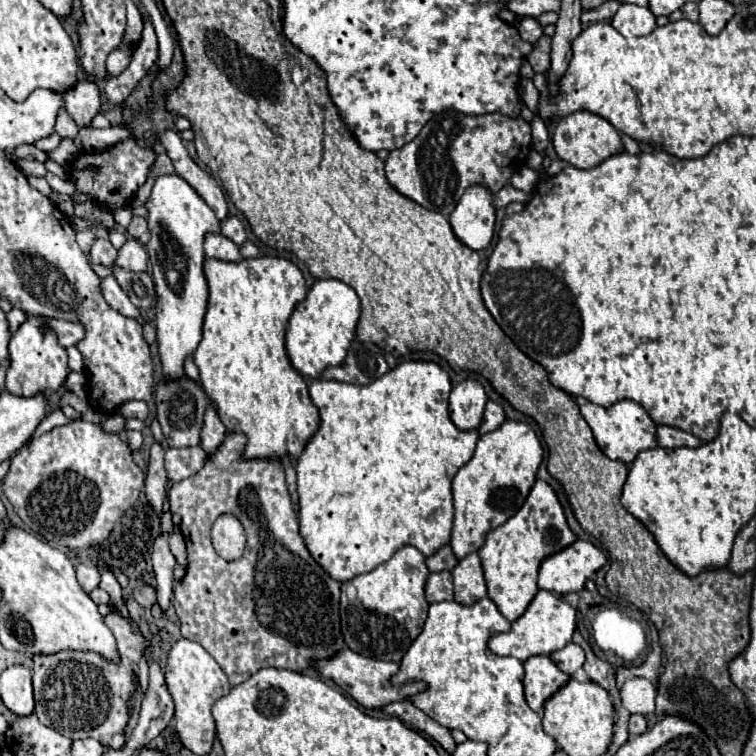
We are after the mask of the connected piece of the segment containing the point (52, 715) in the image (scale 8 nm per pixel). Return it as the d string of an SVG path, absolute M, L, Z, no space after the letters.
M109 613L105 617L105 623L111 625L111 631L117 639L117 649L121 653L121 663L115 665L103 657L99 657L97 653L53 653L51 657L33 657L33 689L35 689L35 713L39 717L39 721L51 729L55 729L57 733L61 733L63 737L69 737L73 741L77 739L97 739L101 745L109 747L111 737L119 731L123 731L127 727L127 697L129 693L135 689L133 681L131 681L131 673L137 671L137 663L141 659L141 653L145 651L145 639L137 633L133 633L131 625L127 619Z

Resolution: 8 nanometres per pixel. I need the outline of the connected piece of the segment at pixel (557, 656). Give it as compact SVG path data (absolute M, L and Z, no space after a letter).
M569 643L569 645L565 645L563 649L551 653L551 659L555 661L555 665L557 665L561 671L573 675L579 667L583 667L583 663L585 663L585 651L583 651L579 645Z

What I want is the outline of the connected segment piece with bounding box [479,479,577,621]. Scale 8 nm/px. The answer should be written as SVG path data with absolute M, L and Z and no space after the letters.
M537 479L523 507L503 525L491 529L485 535L483 547L479 549L479 557L487 581L487 597L497 605L497 609L509 621L517 621L533 601L535 593L539 591L537 589L539 565L549 555L567 549L575 541L577 537L565 519L555 489L547 481Z

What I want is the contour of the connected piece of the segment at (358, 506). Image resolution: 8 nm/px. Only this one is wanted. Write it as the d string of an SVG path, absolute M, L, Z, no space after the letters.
M403 361L389 373L385 373L381 379L373 381L371 385L351 385L351 383L339 383L339 381L327 381L327 379L315 379L309 385L309 395L313 405L321 413L321 425L319 431L311 437L307 443L303 455L297 461L297 491L299 491L299 529L305 539L305 545L309 553L335 577L337 581L349 581L355 575L373 571L401 547L401 545L413 545L417 547L425 557L433 555L437 549L449 543L451 539L451 519L453 519L453 497L451 497L451 481L455 473L473 457L479 431L469 429L461 431L455 427L455 423L449 417L449 393L451 393L451 379L443 367L439 367L433 361Z

